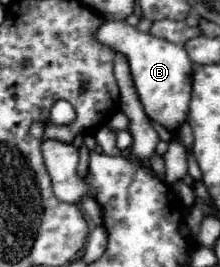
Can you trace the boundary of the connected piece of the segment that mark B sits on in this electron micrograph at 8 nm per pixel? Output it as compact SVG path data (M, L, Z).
M105 17L105 23L99 27L97 39L107 47L111 47L113 51L127 55L131 65L131 75L137 93L141 97L141 103L145 107L145 113L149 115L149 119L163 125L167 131L177 133L189 113L191 85L193 85L193 71L195 71L185 47L175 45L167 39L153 37L149 33L141 33L139 29L127 25L125 21L113 21L109 17Z

